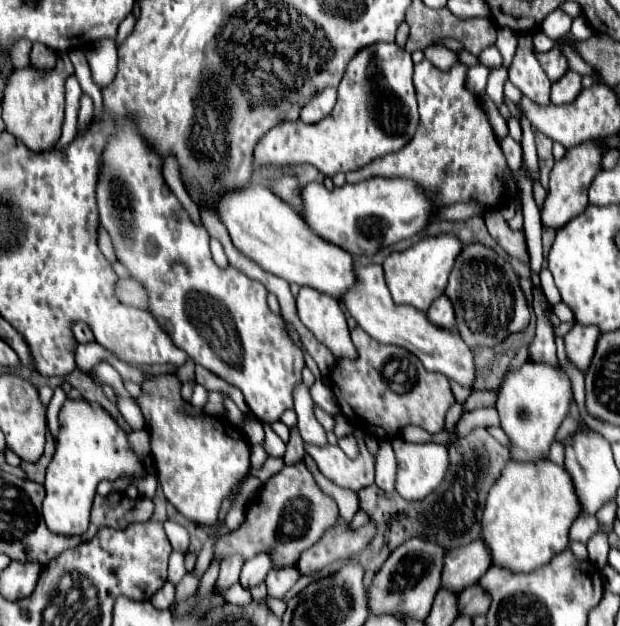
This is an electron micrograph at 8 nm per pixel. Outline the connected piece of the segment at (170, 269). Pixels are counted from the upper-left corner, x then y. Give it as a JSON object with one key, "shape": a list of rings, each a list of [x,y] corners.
{"shape":[[[121,119],[117,121],[117,135],[107,143],[105,151],[103,151],[103,171],[101,171],[101,179],[99,179],[99,187],[97,187],[97,203],[99,203],[99,217],[101,217],[101,225],[109,231],[111,239],[113,239],[113,245],[115,245],[115,251],[117,251],[117,257],[119,261],[131,271],[131,277],[139,283],[145,285],[147,293],[149,293],[149,311],[157,317],[159,325],[171,335],[173,343],[183,349],[189,357],[195,359],[197,365],[203,365],[205,369],[209,369],[211,373],[219,375],[221,379],[225,379],[227,383],[235,385],[241,389],[251,413],[261,419],[263,423],[273,423],[281,417],[283,411],[287,409],[293,409],[293,389],[301,383],[301,369],[305,367],[305,361],[303,361],[303,351],[291,341],[287,329],[285,329],[285,321],[281,315],[275,315],[269,305],[267,305],[267,291],[263,287],[263,283],[259,281],[253,281],[249,279],[245,273],[237,271],[235,267],[227,267],[227,269],[221,269],[215,265],[215,261],[211,259],[211,251],[209,251],[209,235],[205,231],[203,225],[195,225],[187,211],[183,209],[183,205],[179,203],[179,199],[169,191],[165,179],[163,179],[163,173],[161,173],[161,159],[145,145],[145,141],[139,137],[137,129],[133,127],[133,123],[129,119]]]}

